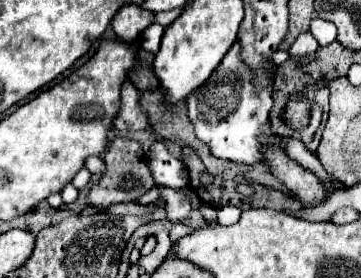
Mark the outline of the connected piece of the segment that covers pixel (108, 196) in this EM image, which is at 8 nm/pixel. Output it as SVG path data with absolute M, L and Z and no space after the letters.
M115 138L109 144L107 152L103 154L103 160L107 162L107 170L101 174L99 182L89 188L87 204L99 208L99 206L111 206L117 202L131 202L131 200L141 198L149 188L153 188L155 182L147 168L145 156L141 156L141 154L143 154L143 150L141 150L139 142L133 142L129 138Z

